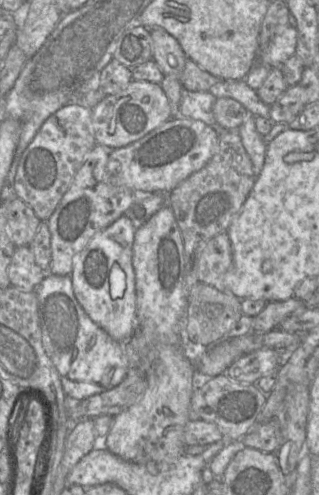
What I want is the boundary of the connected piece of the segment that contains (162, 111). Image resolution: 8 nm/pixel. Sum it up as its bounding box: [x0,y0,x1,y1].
[92,80,173,148]

